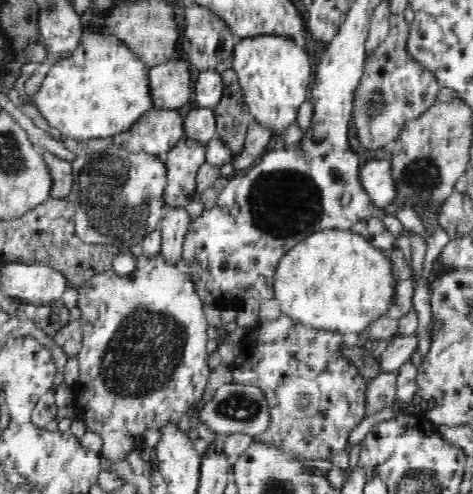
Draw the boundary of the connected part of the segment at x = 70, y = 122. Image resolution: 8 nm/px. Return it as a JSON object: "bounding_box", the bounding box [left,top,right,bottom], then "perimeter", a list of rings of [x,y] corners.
{"bounding_box":[32,33,152,141],"perimeter":[[[84,33],[78,50],[72,53],[70,58],[60,60],[48,70],[32,103],[38,108],[42,117],[48,121],[50,128],[60,131],[63,138],[70,136],[70,138],[83,141],[89,138],[113,137],[115,134],[129,130],[138,119],[152,109],[148,74],[149,70],[145,68],[145,65],[125,44],[118,42],[116,37]]]}

